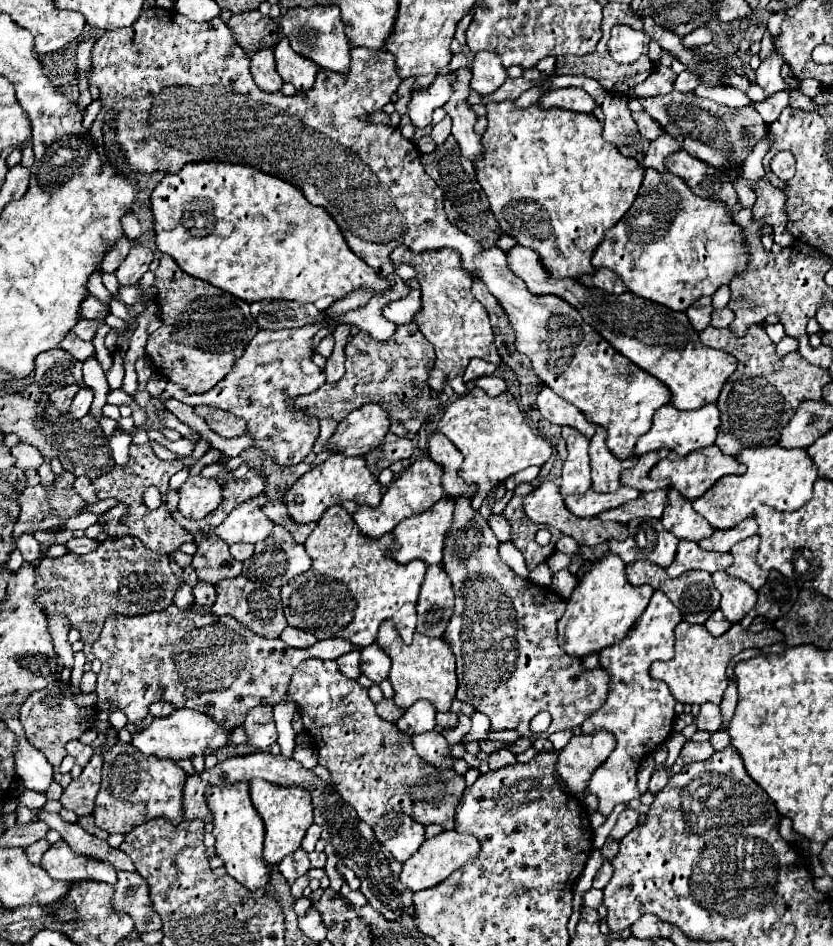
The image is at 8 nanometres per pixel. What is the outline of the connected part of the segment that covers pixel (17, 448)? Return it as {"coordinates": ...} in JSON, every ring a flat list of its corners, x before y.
{"coordinates":[[18,443,10,449,10,453,16,457,16,467,20,467,22,471,26,469,38,469,42,465,42,455,36,447,30,447,30,445,24,445,24,443]]}

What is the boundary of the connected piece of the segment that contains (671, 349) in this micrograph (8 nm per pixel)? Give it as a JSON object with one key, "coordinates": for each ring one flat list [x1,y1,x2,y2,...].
{"coordinates":[[518,245,508,251,508,265,534,295,556,295,564,299,618,353,660,379,672,391,672,405,678,409,698,409,706,403,714,403,724,381,736,369,736,359,726,351,712,349,700,343,698,333,692,329,684,313,670,311,668,307,650,303,648,299,638,299,636,295,630,295,630,291,624,291,622,295,606,295,596,287,582,285,578,279,550,279,538,255,534,255,534,251,530,251,528,247]]}

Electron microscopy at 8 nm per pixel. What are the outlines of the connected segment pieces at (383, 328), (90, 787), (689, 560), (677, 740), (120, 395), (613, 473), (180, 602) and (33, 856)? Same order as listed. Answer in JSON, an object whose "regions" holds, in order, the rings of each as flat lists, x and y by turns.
{"regions":[[[400,283,398,291,396,289,390,289,386,291,384,295,378,295,374,299,368,301,368,305,364,307,358,307,356,311,350,311,346,315,340,317,340,321,336,323,348,323,348,325,354,325,358,327,360,331,366,331,372,339,378,339,378,341,388,341,390,335,394,335,396,331,396,325,386,321,382,317,382,307,394,299,400,299,404,295,408,295,410,287,406,283]],[[110,729,106,735,108,735,106,745,94,749,94,755,88,761,88,765,84,767,82,775,78,779,72,779,72,783,64,789,64,793,60,797,62,807,74,811,78,817,92,813,92,809,94,809,94,797,96,797,96,793,100,789,102,751,108,749,110,745,114,745,118,741,118,733,114,729]],[[682,539,678,543,676,559,672,561,672,565,666,567,666,573,672,579,680,577,684,571,690,571,690,569,704,569,708,573,714,573,714,571,722,571,722,569,730,567,730,563,732,563,730,553,726,553,726,555,718,555,712,551,708,553,708,551,702,551,698,543]],[[677,732,672,733,665,741,665,745,668,749,668,757,664,764,666,768,671,768,671,766,675,763,686,741,687,739,681,733]],[[121,388,112,390,108,393,107,403,112,405,114,404,118,407,121,407,123,405,130,405,131,408,133,408,133,419,134,416,137,417,137,411,141,410,141,408,135,403,134,399,127,393,125,393]],[[598,427,590,439,590,467,592,467,592,489,598,493,612,493,620,487,620,473,626,467,634,467,636,457,614,459,606,447,606,427]],[[180,581,180,587,174,595,174,605,178,605,180,609,188,609,192,603,194,603,194,597,192,597,190,585,186,585,186,581]],[[42,839,42,841,36,841,36,843,28,845,28,849,26,849,26,853,28,853,28,859,30,859,34,865,40,865,40,857,42,857,42,853,44,853,48,847,50,847,50,843,48,843,46,839]]]}

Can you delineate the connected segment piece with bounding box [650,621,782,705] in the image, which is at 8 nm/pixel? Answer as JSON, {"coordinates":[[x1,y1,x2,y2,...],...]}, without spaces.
{"coordinates":[[682,621,676,629,676,645,674,645,674,657,670,661,664,663,654,663,650,667,650,675,658,681,664,681,674,699,684,703,684,705,700,705,700,703,720,703,728,681,726,681,726,667,730,663,730,659,740,653,746,647,768,647,774,643,782,641,782,633,774,627,766,627,760,633,748,633,744,631,738,623,732,625,730,631,726,631,720,637,712,637,704,625,690,625,686,621]]}

